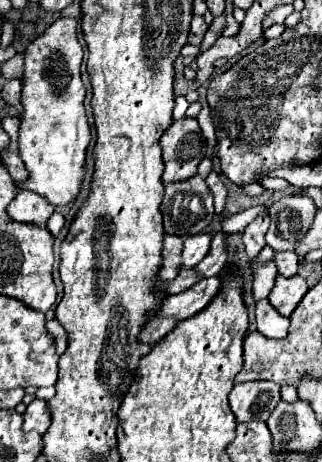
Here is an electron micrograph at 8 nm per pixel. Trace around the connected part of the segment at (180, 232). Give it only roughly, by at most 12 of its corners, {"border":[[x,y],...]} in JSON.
{"border":[[200,176],[164,184],[166,234],[194,236],[214,218]]}

